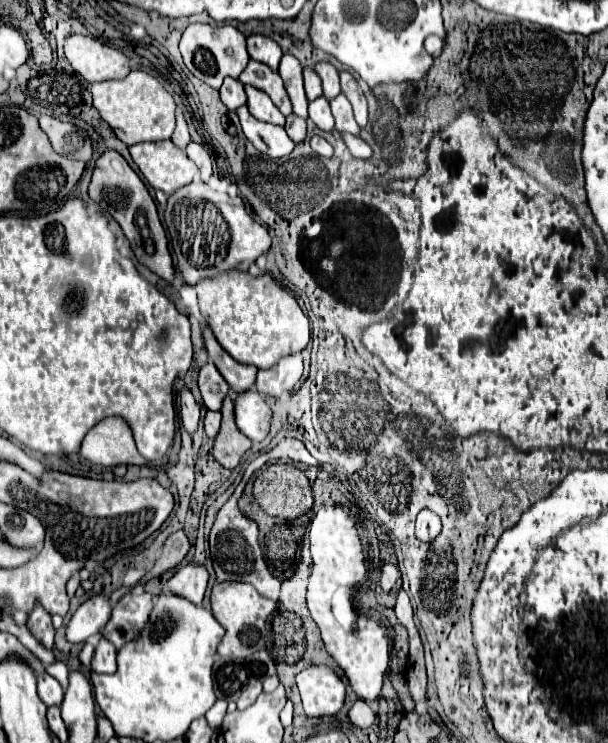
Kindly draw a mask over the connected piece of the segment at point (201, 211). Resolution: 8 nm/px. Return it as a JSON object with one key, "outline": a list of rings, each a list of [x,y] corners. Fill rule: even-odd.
{"outline":[[[190,182],[168,196],[164,222],[178,260],[178,270],[186,284],[226,270],[248,272],[248,266],[270,248],[270,234],[246,212],[240,196],[228,196],[210,190],[204,182]]]}

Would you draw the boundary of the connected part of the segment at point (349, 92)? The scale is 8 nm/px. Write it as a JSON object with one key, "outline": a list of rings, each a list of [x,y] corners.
{"outline":[[[340,72],[340,80],[342,80],[342,92],[346,94],[346,98],[350,100],[352,108],[354,108],[356,122],[360,126],[366,126],[366,122],[368,122],[368,108],[366,108],[366,98],[364,98],[362,88],[358,86],[356,78],[350,72]]]}

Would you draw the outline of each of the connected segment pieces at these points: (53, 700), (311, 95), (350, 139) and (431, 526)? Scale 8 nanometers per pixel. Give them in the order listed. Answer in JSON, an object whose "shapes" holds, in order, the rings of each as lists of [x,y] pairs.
{"shapes":[[[[42,672],[38,676],[38,694],[46,702],[46,706],[52,706],[52,704],[60,704],[62,702],[64,690],[62,690],[60,682],[54,676]]],[[[308,66],[304,68],[304,88],[306,88],[308,100],[316,100],[318,96],[322,96],[322,80],[314,72],[314,68],[308,68]]],[[[342,134],[344,144],[348,146],[348,150],[352,152],[352,156],[356,158],[366,158],[370,156],[370,146],[360,138],[360,136],[352,136],[352,134]]],[[[424,508],[418,514],[418,518],[416,518],[416,538],[418,540],[424,540],[424,542],[434,540],[440,534],[440,528],[442,528],[440,526],[440,518],[432,510]]]]}

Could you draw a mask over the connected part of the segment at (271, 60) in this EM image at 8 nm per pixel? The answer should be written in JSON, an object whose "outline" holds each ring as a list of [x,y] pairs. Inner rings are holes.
{"outline":[[[252,34],[252,36],[248,36],[248,54],[252,60],[264,62],[276,70],[280,56],[282,56],[282,50],[272,38],[262,36],[262,34]]]}

